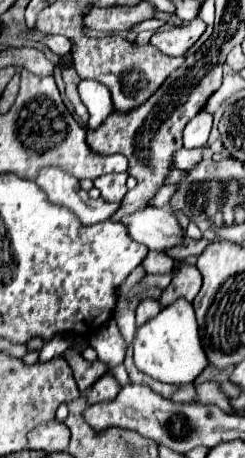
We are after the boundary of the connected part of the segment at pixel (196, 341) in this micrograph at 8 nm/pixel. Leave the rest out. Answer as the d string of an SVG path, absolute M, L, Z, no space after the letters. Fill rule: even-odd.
M178 299L176 303L164 307L146 325L142 325L136 331L134 361L140 371L148 373L156 381L170 383L170 385L194 383L194 379L208 367L208 357L204 355L204 349L200 343L198 323L194 317L192 303L188 303L186 299Z

